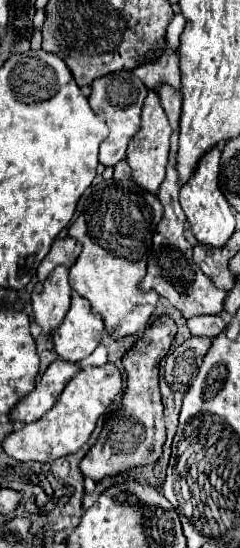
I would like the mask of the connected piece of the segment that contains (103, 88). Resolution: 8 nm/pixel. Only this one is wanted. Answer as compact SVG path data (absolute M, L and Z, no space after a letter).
M113 72L103 78L97 78L91 84L91 94L89 94L89 104L95 110L95 114L103 116L107 126L109 126L109 136L101 142L99 146L99 162L103 166L115 166L119 160L125 158L127 144L131 136L139 130L139 114L143 100L147 96L147 88L139 78L135 78L133 72Z

